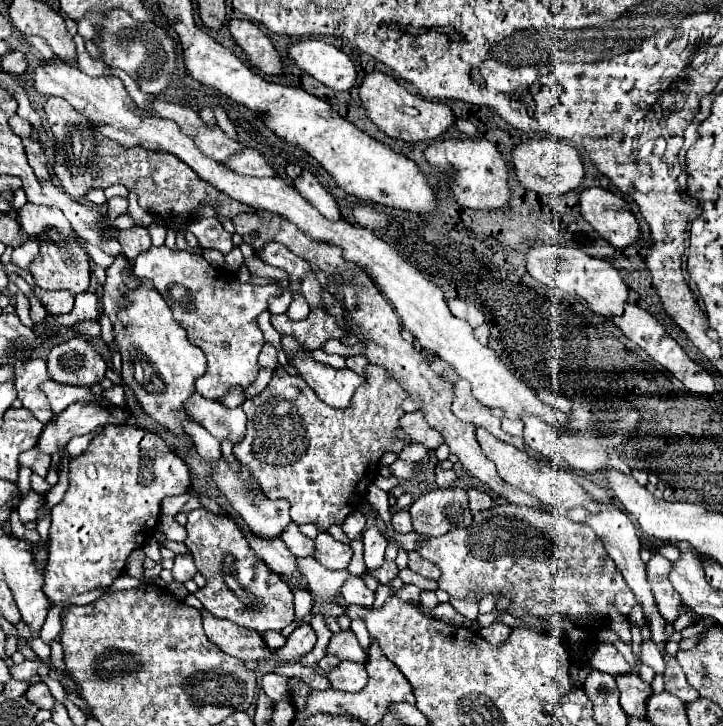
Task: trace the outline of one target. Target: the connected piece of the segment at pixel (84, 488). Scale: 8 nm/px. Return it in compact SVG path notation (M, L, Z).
M110 424L110 426L102 428L102 432L96 434L94 440L90 442L88 450L70 462L70 486L68 486L68 492L66 492L64 500L58 502L52 508L52 524L50 524L48 542L46 542L48 560L46 560L46 566L44 566L44 586L42 586L42 590L48 596L48 600L52 602L52 606L56 606L60 602L66 602L72 594L84 594L84 592L90 592L90 590L96 590L96 588L108 588L114 582L114 578L118 578L124 571L130 552L140 548L154 534L154 530L158 526L162 498L172 496L172 494L184 494L188 490L190 490L190 468L174 450L170 450L166 446L162 436L158 436L158 434L150 432L150 430L144 430L140 426L128 426L128 424Z

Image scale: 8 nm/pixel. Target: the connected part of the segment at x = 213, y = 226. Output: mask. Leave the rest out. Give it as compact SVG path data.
M216 218L194 220L188 224L188 230L198 238L200 246L204 248L216 248L222 254L228 254L232 250L232 234L226 232Z

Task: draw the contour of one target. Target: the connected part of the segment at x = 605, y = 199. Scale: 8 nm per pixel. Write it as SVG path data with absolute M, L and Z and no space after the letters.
M586 188L580 194L580 212L616 248L626 248L640 240L640 224L626 200L606 188Z

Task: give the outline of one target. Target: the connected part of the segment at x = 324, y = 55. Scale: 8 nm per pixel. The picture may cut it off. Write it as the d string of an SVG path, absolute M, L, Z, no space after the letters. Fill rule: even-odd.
M306 40L292 44L288 54L306 74L332 90L350 90L356 84L358 74L354 62L332 44Z

